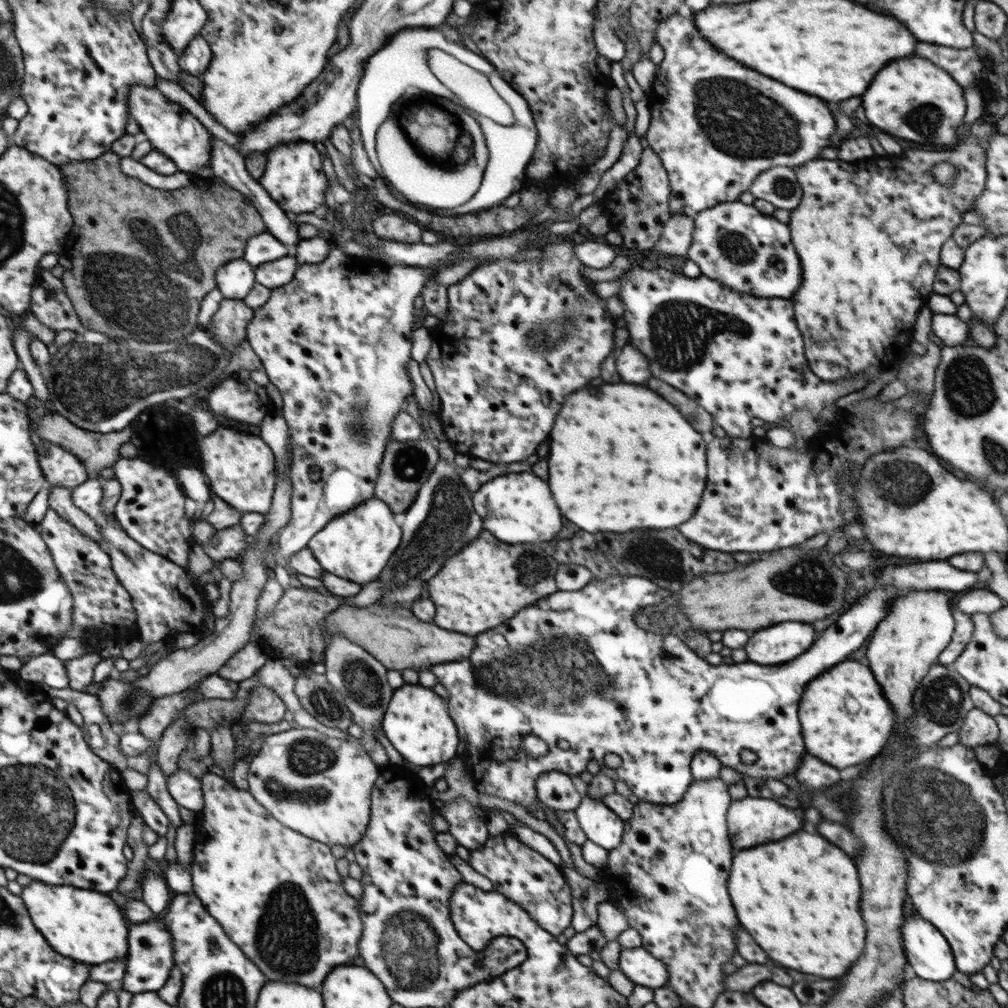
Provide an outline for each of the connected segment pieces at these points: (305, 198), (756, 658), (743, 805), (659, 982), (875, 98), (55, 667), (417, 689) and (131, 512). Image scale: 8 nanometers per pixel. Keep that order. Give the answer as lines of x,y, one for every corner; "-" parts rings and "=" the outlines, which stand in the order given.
308,142
284,144
268,152
268,164
259,183
284,212
314,212
326,204
326,175
322,171
322,155
=
784,622
756,632
744,650
756,664
782,664
808,650
814,640
816,630
810,624
=
746,797
744,800
732,801
727,814
729,840
737,850
786,838
786,836
802,830
802,826
804,826
802,818
792,808
786,808
786,806
778,804
776,800
768,800
768,798
=
642,947
625,948
620,951
620,968
634,982
652,990
664,987
668,982
666,964
652,956
=
908,56
904,60
894,60
874,76
868,92
862,96
862,108
872,124
892,136
918,144
950,146
959,140
956,130
966,114
966,99
964,87
956,84
948,72
930,60
=
51,652
44,653
29,659
21,666
20,676
24,680
30,680
39,686
52,689
69,688
69,678
66,674
66,666
=
405,684
393,689
381,728
398,753
413,765
430,767
448,762
458,755
460,737
455,723
449,716
444,700
432,688
=
118,456
111,466
121,485
121,496
114,507
114,515
120,526
150,552
160,553
176,564
188,566
192,546
190,524
186,515
186,495
178,479
166,469
148,463
142,456
124,458

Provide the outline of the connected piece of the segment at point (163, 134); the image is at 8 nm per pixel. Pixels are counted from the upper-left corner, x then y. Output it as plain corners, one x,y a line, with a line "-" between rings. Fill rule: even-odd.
156,86
132,87
132,92
128,95
128,105
131,106
132,118
140,126
141,137
149,140
154,149
168,156
179,171
194,173
201,167
210,167
212,134
192,113
166,98

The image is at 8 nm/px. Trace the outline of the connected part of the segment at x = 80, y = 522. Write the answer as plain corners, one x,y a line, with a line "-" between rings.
55,486
55,488
51,487
48,504
49,508
56,510
61,517
65,517
69,522
78,527
80,532
95,541
99,541
103,548
106,548
106,544
104,544
104,540
100,536
100,530
96,526
96,522
72,502
70,489
59,488
58,486

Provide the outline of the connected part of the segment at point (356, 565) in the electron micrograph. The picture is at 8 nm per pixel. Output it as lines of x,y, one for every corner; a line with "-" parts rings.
375,496
365,500
354,510
335,516
308,543
312,554
318,559
325,572
364,585
376,580
390,556
402,542
402,530
394,520
388,504

